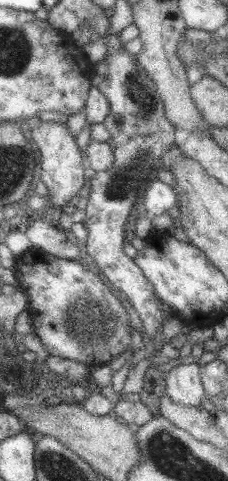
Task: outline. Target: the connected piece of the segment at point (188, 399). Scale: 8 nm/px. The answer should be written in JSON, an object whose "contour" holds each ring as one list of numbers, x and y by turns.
{"contour":[[179,364,165,373,164,394,173,404,183,407,200,407,206,395,200,382,199,365]]}

